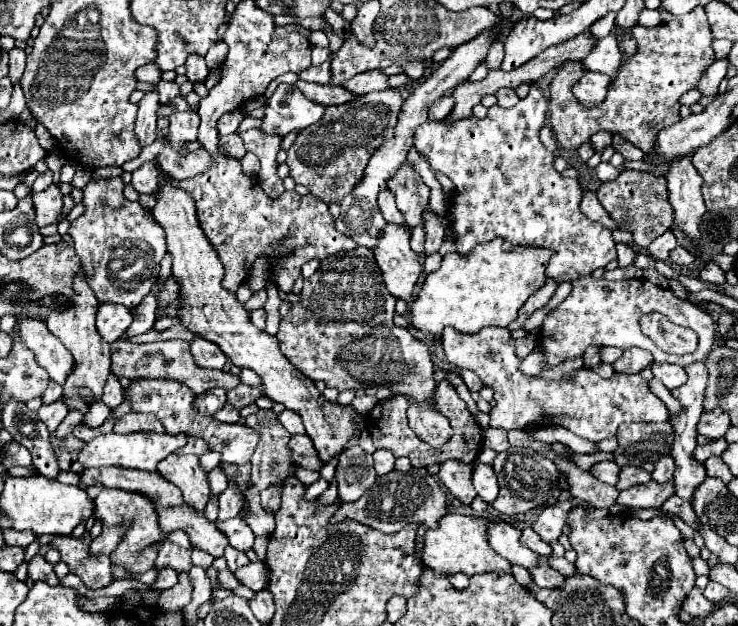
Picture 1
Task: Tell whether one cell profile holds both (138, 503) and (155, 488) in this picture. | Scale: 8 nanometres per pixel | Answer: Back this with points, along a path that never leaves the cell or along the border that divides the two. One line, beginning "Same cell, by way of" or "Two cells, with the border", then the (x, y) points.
Two cells, with the border (105, 488), (126, 489), (127, 491), (144, 493), (146, 496), (149, 496), (149, 499), (157, 507), (161, 529), (170, 534)

